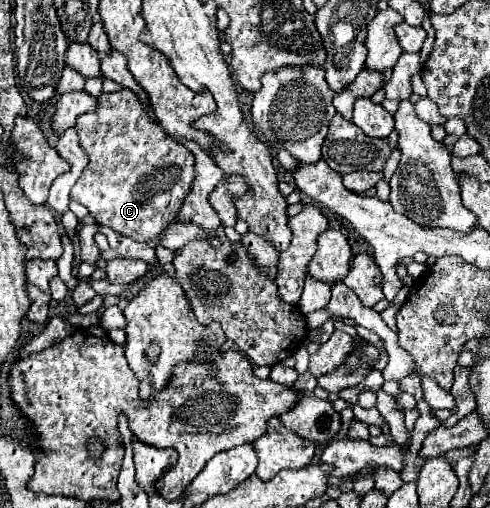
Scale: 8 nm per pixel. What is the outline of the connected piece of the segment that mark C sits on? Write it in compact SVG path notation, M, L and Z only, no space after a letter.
M130 89L102 93L98 97L98 107L78 117L76 131L90 163L72 187L70 195L90 211L96 223L112 227L116 233L134 241L154 239L154 235L162 233L162 227L174 223L174 215L178 215L178 207L182 205L182 199L194 179L194 155L190 155L190 151L178 141L166 137L160 123L148 115Z

